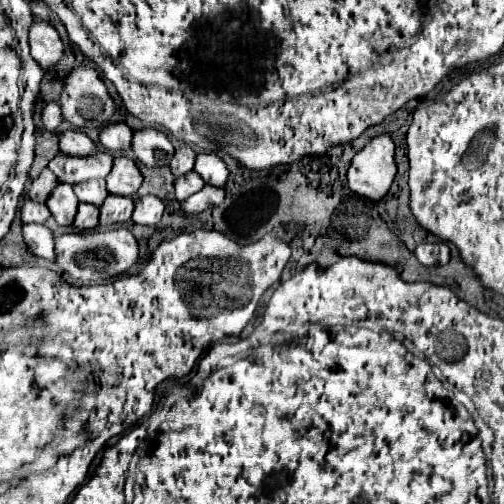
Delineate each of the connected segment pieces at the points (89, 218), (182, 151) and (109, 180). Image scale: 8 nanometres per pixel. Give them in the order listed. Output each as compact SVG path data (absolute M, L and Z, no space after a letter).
M78 204L78 212L74 216L74 226L78 230L92 230L98 226L98 206L94 204Z
M176 146L174 156L170 160L170 170L174 176L184 176L186 172L190 172L194 168L194 160L196 160L196 152L188 146Z
M116 154L114 168L106 176L106 190L114 196L132 196L142 186L142 174L132 158Z

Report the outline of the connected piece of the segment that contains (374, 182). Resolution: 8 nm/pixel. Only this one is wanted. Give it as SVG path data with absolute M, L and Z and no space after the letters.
M388 134L376 136L368 146L364 146L348 168L348 186L352 192L366 196L370 200L380 200L394 182L396 162L394 162L394 142Z

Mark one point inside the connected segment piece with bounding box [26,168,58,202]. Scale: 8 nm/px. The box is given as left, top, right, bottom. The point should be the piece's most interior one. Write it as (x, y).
(42, 186)

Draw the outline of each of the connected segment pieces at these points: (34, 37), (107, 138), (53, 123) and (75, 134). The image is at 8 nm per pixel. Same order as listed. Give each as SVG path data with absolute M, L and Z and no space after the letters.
M44 20L32 22L32 26L28 30L28 42L30 42L32 58L44 70L54 66L62 58L62 54L64 54L64 46L60 42L58 32Z
M110 122L106 128L100 130L98 134L100 144L108 150L130 150L130 138L132 130L126 122Z
M48 100L44 104L44 108L42 108L42 124L44 124L44 128L54 132L60 126L60 122L62 122L62 112L60 112L58 102Z
M68 130L60 134L60 152L68 156L88 156L96 150L94 142L80 130Z

